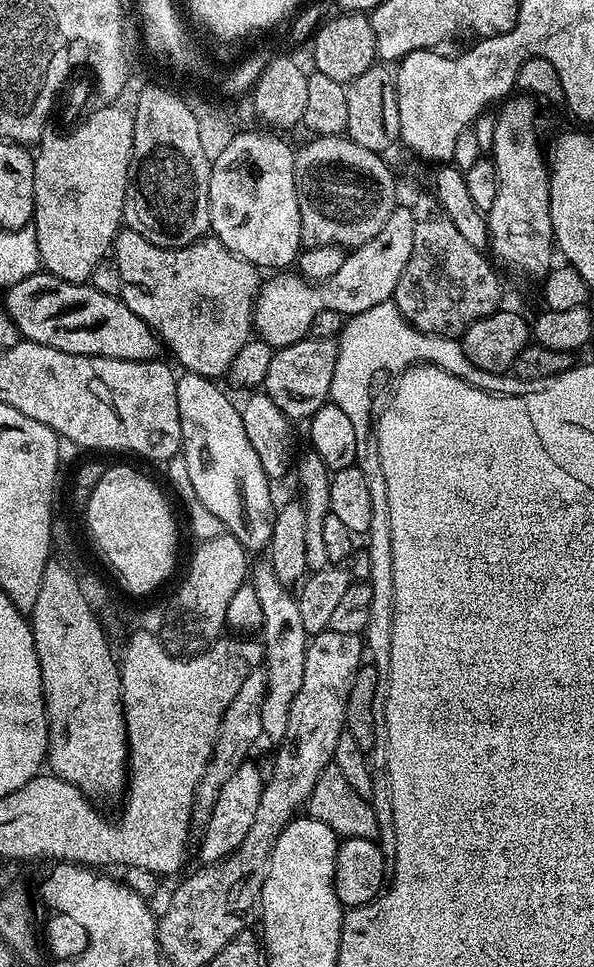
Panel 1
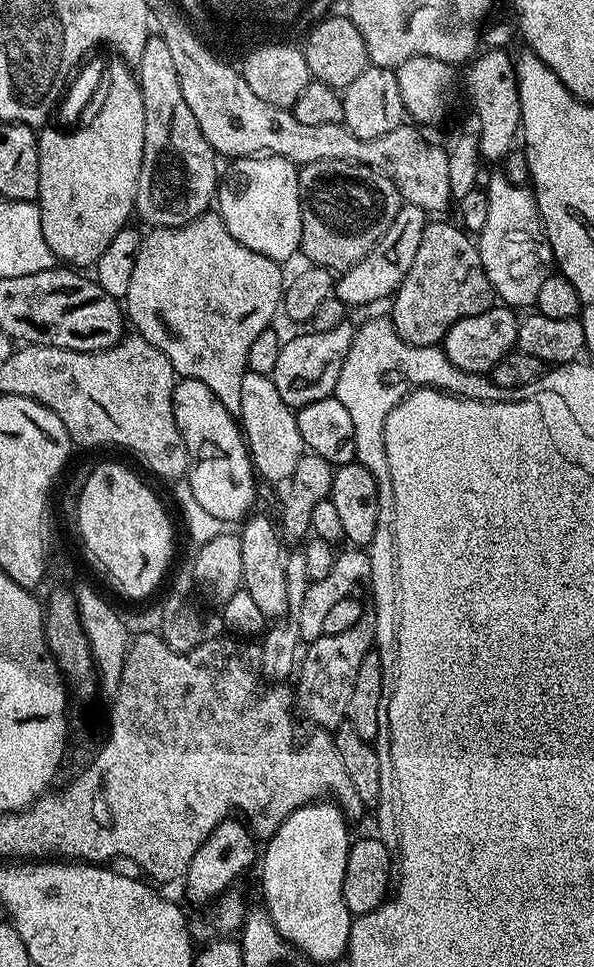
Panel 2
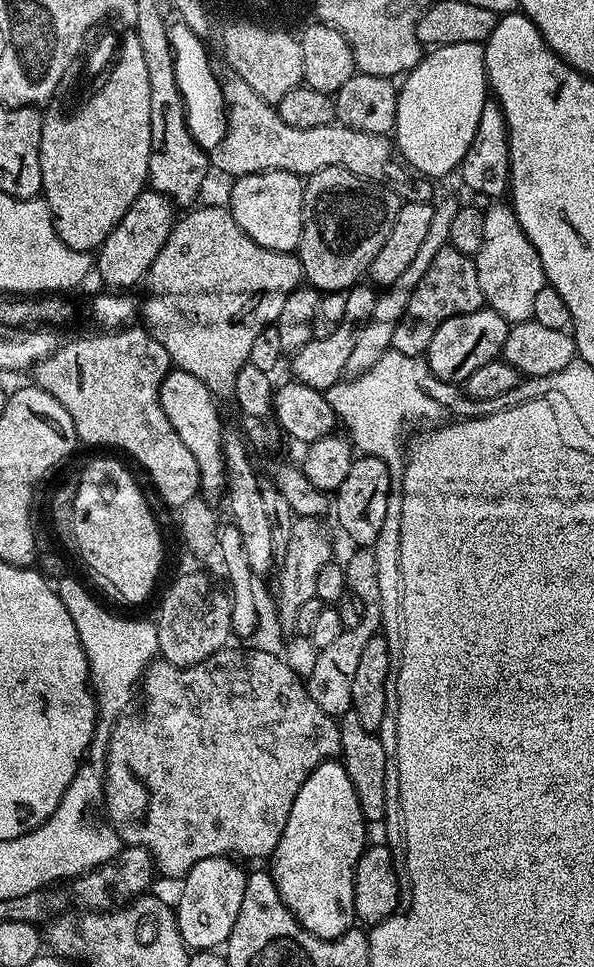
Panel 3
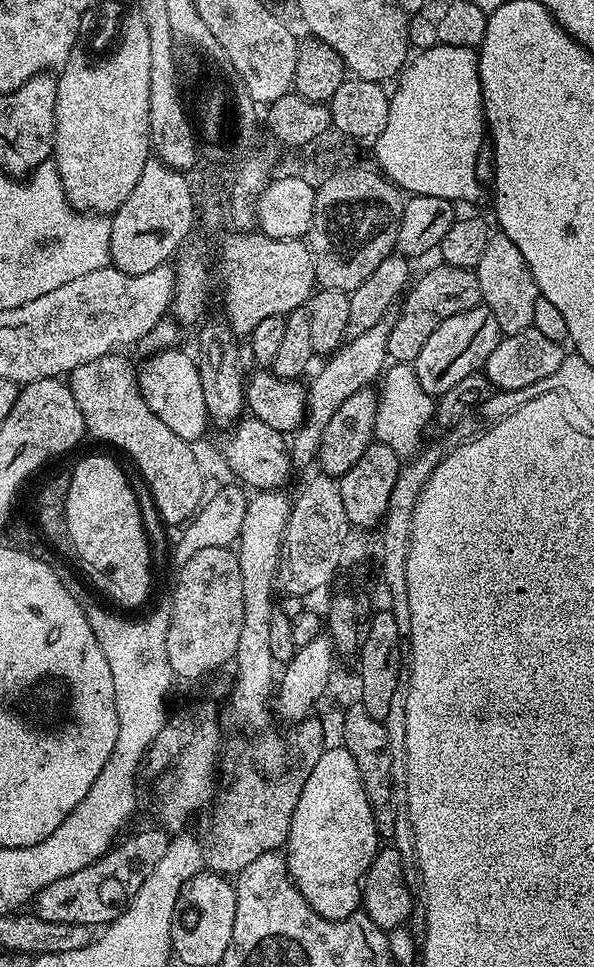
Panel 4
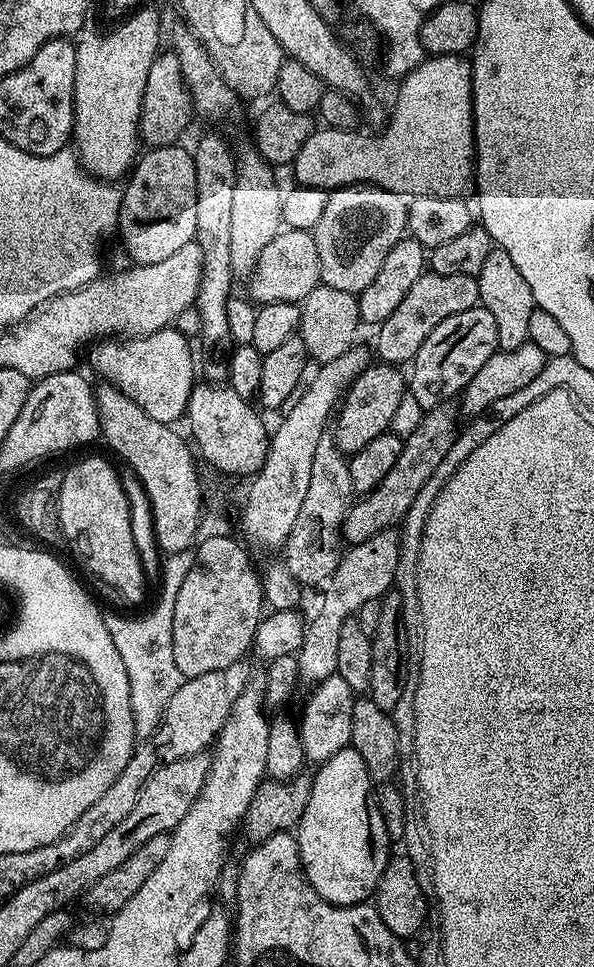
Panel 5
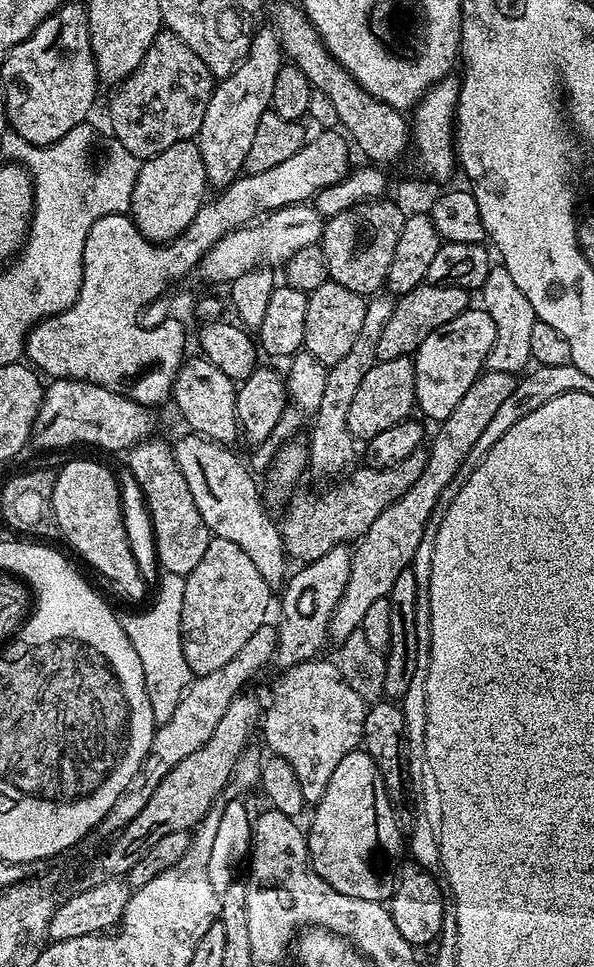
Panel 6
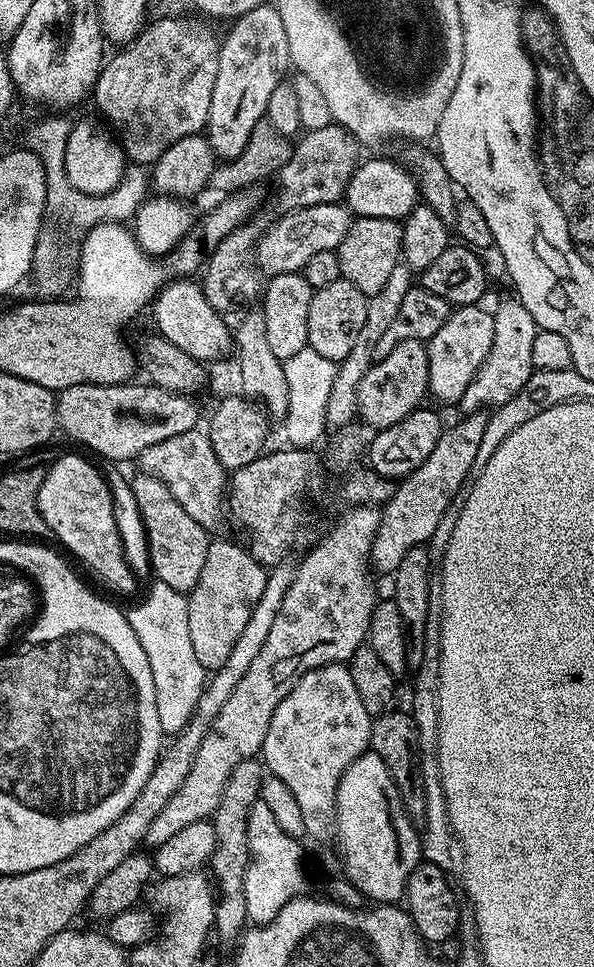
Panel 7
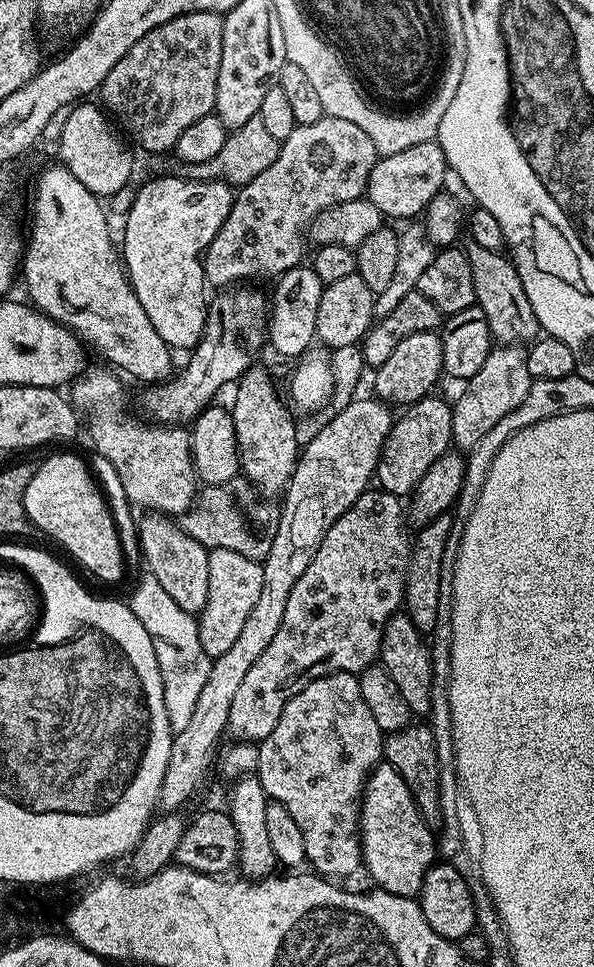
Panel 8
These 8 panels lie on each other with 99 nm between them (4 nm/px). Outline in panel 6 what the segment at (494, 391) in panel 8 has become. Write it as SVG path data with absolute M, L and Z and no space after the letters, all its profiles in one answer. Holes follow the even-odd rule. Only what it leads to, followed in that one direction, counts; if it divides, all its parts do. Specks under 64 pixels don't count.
M503 266L489 267L486 274L486 282L478 290L478 296L481 296L482 307L488 312L495 324L495 340L491 354L488 355L486 366L489 371L518 374L527 369L526 364L531 363L530 341L531 327L534 326L536 315L534 314L534 306L530 306L530 302L526 299L526 294L522 294L522 290L518 290L518 286L514 283L514 278L510 278L510 270L506 270Z

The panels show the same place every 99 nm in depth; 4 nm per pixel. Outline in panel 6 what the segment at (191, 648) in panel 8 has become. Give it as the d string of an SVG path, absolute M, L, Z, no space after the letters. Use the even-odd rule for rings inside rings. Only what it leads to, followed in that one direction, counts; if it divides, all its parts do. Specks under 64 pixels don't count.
M164 572L159 577L158 589L160 593L156 596L156 601L149 606L145 612L136 612L133 616L120 616L122 630L126 630L126 638L138 650L138 662L142 662L142 674L146 678L146 694L150 698L150 706L154 710L154 718L157 725L165 724L174 714L174 706L182 698L182 694L192 683L194 677L190 666L186 666L186 654L182 654L182 594L184 593L184 577L178 574Z

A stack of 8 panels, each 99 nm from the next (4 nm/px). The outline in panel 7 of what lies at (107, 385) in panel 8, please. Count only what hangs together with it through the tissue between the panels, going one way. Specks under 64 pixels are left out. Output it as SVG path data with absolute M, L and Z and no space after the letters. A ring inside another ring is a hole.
M194 427L186 434L174 434L174 438L166 438L166 442L158 442L140 453L138 463L147 475L155 476L168 487L170 494L178 498L182 510L186 510L194 522L206 529L215 529L220 512L222 516L230 476L222 462L218 462L218 454L214 454L214 446L210 446L207 431Z

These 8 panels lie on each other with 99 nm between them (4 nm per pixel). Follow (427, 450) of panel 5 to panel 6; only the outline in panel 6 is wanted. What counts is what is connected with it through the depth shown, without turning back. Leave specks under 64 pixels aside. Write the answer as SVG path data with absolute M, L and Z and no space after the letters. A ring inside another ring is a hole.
M417 450L410 454L410 458L402 458L402 462L398 462L393 468L353 467L317 500L312 492L297 491L291 497L293 500L289 502L284 517L279 517L278 520L285 552L293 561L300 560L296 562L306 565L322 558L322 554L332 548L348 546L359 540L366 534L366 530L370 530L371 524L378 519L378 514L382 514L382 510L394 506L394 502L398 502L398 498L402 498L402 494L406 494L406 490L410 490L414 482L418 482L422 470L426 470L427 461L427 451Z

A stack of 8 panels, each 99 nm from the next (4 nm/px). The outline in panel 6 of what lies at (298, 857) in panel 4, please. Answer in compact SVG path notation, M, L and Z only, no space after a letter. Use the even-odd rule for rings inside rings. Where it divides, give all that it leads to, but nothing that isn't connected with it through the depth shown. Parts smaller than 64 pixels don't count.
M363 750L346 754L342 762L338 762L334 774L330 774L330 782L326 782L326 792L311 809L312 825L307 825L308 853L312 859L314 870L338 894L346 894L350 898L366 898L367 900L387 901L396 885L396 870L406 852L406 836L396 821L396 809L388 796L386 786L382 782L382 774L378 766L374 766L374 758Z

